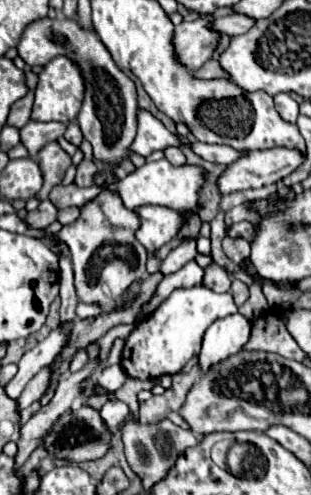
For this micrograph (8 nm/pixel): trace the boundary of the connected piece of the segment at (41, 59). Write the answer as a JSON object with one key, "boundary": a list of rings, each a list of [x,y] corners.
{"boundary":[[[39,19],[33,21],[19,45],[19,57],[27,65],[45,65],[45,61],[51,61],[57,55],[67,55],[73,59],[85,77],[85,101],[77,115],[79,127],[83,131],[83,137],[93,147],[93,157],[101,165],[119,165],[125,161],[131,153],[131,143],[135,139],[137,131],[137,97],[135,97],[135,85],[133,81],[113,63],[109,51],[105,51],[105,45],[101,39],[97,39],[95,31],[85,31],[79,27],[75,19]]]}

